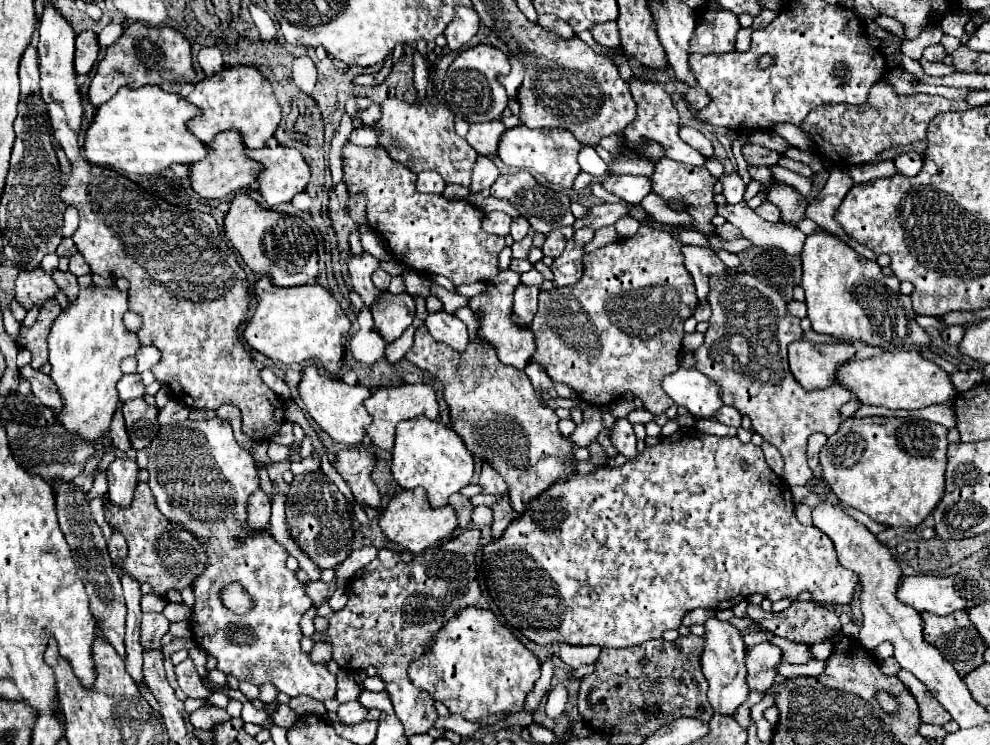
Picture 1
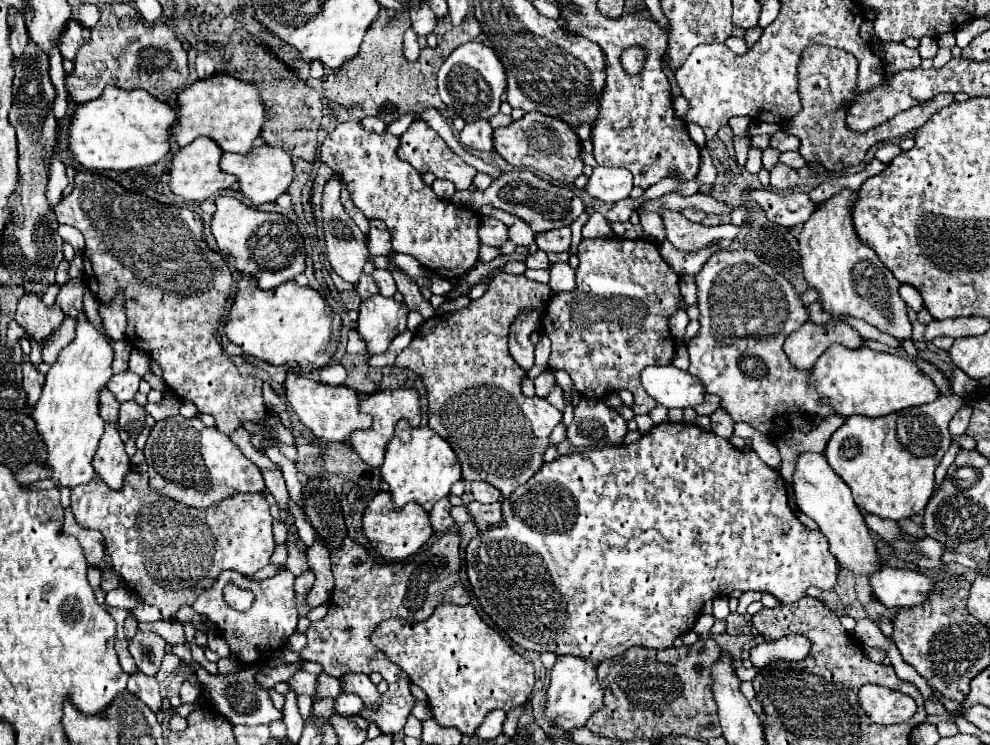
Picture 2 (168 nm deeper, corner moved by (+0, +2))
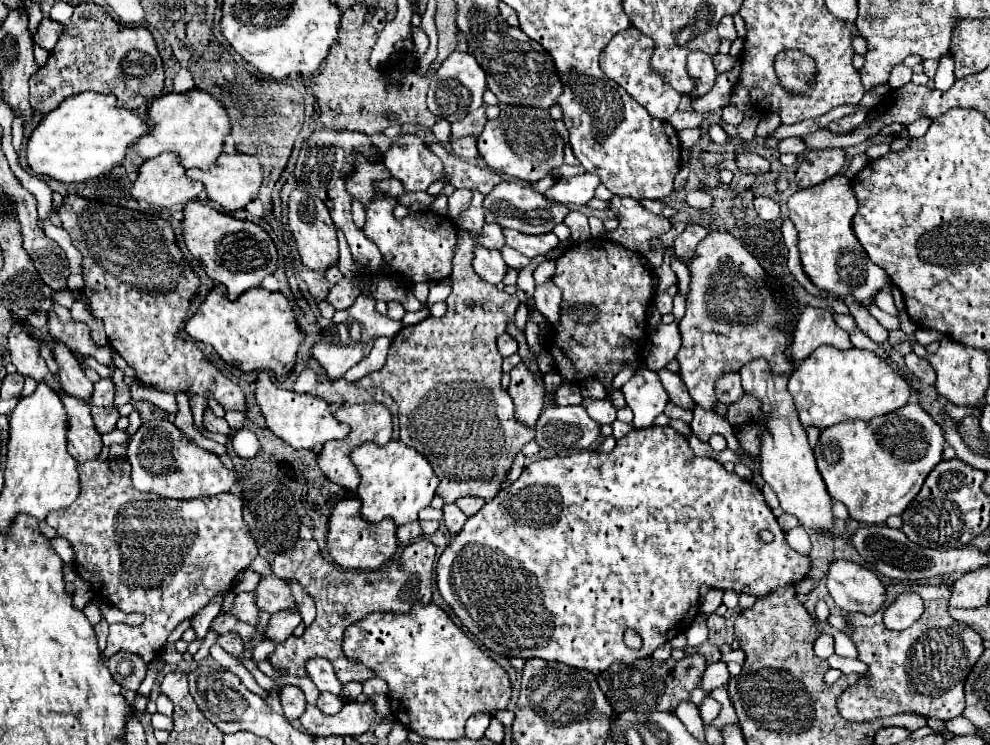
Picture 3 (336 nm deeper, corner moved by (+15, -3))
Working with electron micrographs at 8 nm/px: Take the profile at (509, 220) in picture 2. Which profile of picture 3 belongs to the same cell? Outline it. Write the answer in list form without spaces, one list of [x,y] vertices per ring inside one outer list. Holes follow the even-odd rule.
[[[484,225],[476,239],[486,249],[502,249],[504,247],[504,235],[502,235],[500,225]]]

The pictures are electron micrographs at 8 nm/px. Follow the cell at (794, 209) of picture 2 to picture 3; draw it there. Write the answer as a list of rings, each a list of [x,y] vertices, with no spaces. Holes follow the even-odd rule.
[[[756,197],[754,199],[754,209],[756,213],[766,219],[766,221],[774,221],[778,219],[778,213],[780,213],[780,207],[776,201],[772,201],[770,197]]]

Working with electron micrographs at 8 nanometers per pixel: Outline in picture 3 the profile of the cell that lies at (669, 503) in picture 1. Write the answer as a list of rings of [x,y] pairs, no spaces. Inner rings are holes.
[[[652,425],[646,429],[632,429],[626,437],[616,441],[616,447],[610,453],[604,453],[604,455],[598,451],[582,451],[570,457],[540,459],[526,465],[522,475],[508,489],[502,489],[476,515],[468,517],[462,531],[452,537],[450,545],[444,549],[444,553],[438,559],[436,583],[442,599],[452,607],[454,615],[486,649],[506,657],[522,657],[522,659],[540,657],[546,661],[560,661],[570,667],[586,669],[598,675],[600,671],[606,671],[612,663],[632,663],[634,659],[650,657],[656,647],[684,633],[686,627],[690,627],[698,615],[700,585],[764,597],[780,585],[794,585],[802,581],[804,577],[810,575],[810,567],[812,567],[810,557],[796,553],[786,543],[784,531],[780,529],[770,507],[766,505],[762,491],[752,481],[744,481],[736,473],[728,473],[714,459],[692,455],[688,441],[670,425],[666,427]],[[764,529],[774,533],[772,543],[760,541],[760,531]],[[626,629],[634,629],[642,637],[640,651],[628,649],[624,645]]]

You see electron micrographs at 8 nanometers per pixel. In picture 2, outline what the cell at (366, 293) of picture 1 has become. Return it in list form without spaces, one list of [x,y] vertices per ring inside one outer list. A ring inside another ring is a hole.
[[[333,176],[323,192],[323,228],[325,228],[325,242],[327,242],[327,256],[329,262],[345,282],[357,286],[359,278],[363,276],[363,266],[367,262],[367,242],[363,232],[355,226],[355,222],[347,216],[343,206],[339,204],[339,194],[341,194],[341,182],[337,176]]]

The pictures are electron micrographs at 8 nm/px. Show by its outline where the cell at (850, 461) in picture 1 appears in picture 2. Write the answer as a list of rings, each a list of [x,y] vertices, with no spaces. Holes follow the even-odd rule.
[[[957,394],[939,396],[931,404],[905,408],[889,416],[851,416],[835,430],[825,448],[829,466],[853,490],[853,500],[865,514],[903,520],[925,510],[935,490],[933,472],[951,446],[949,420],[963,406]]]

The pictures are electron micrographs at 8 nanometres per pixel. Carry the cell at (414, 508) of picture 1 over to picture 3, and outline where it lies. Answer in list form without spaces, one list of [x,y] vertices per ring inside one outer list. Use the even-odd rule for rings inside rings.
[[[348,497],[338,501],[328,515],[328,553],[342,569],[378,569],[388,563],[396,551],[396,525],[392,519],[382,523],[366,523],[360,517],[360,501]]]

